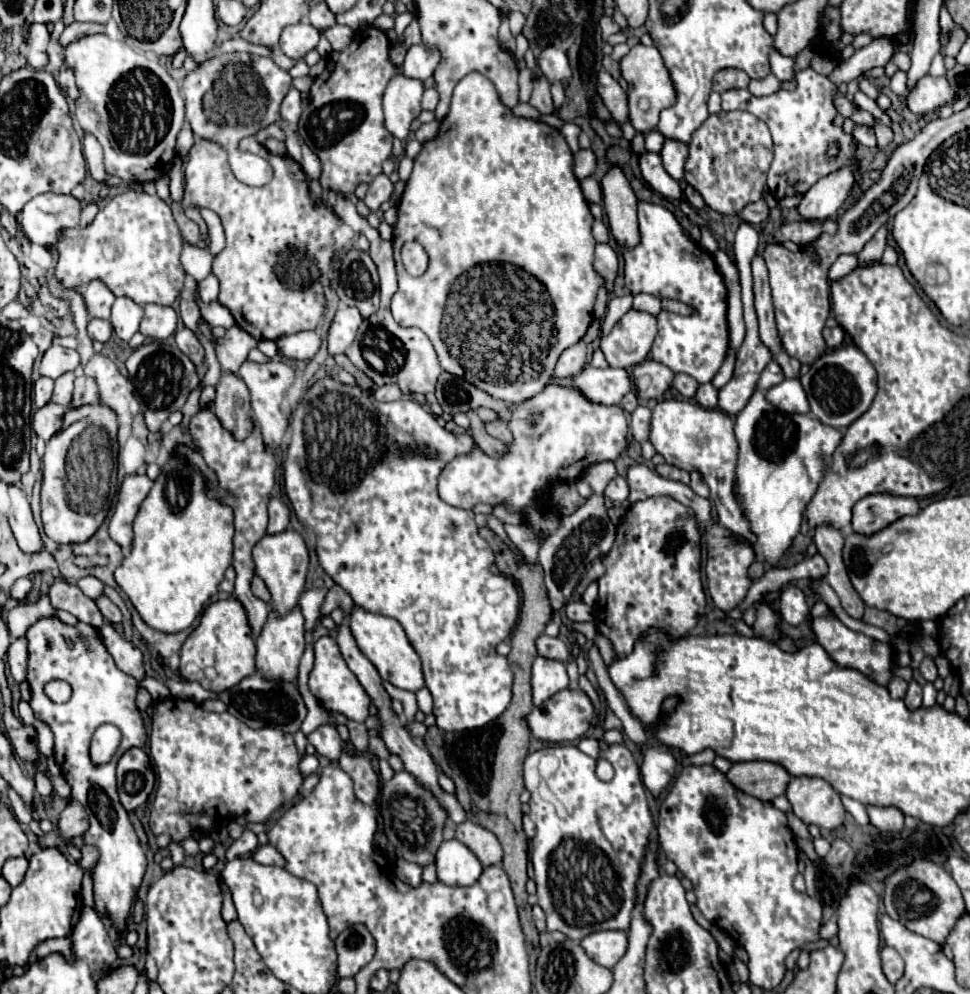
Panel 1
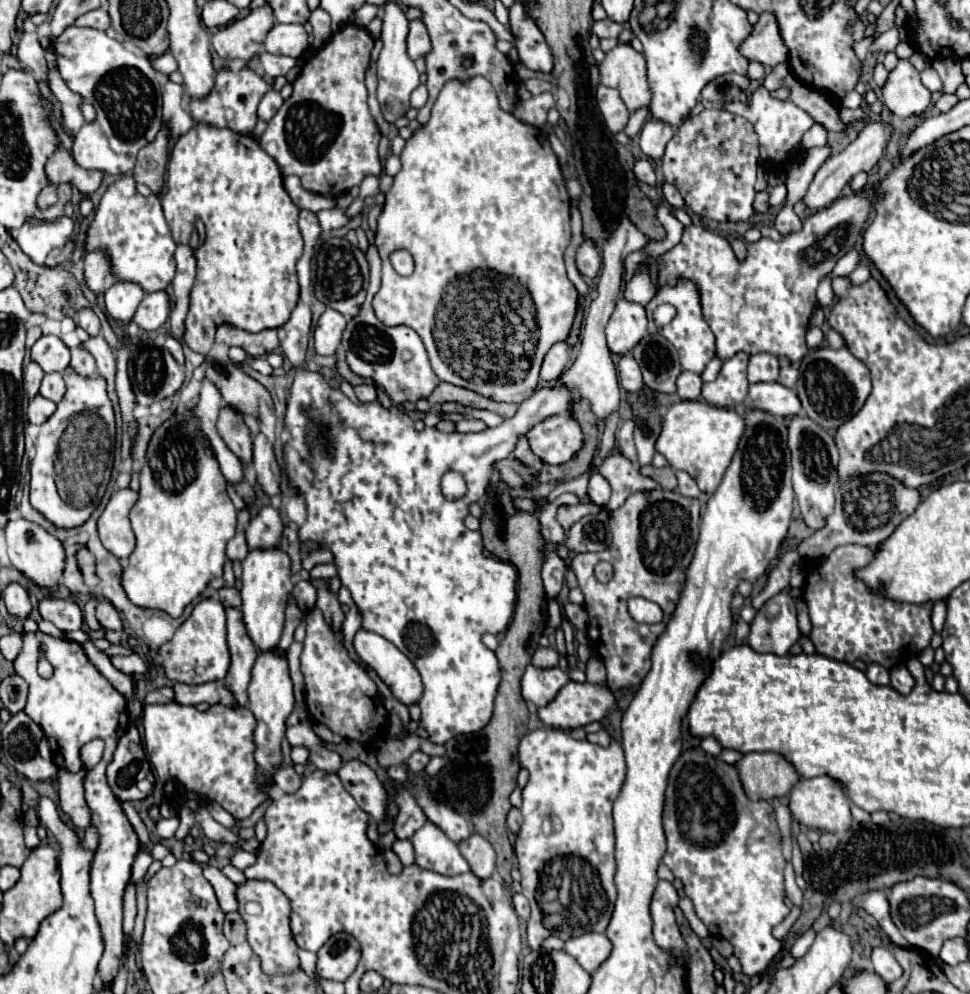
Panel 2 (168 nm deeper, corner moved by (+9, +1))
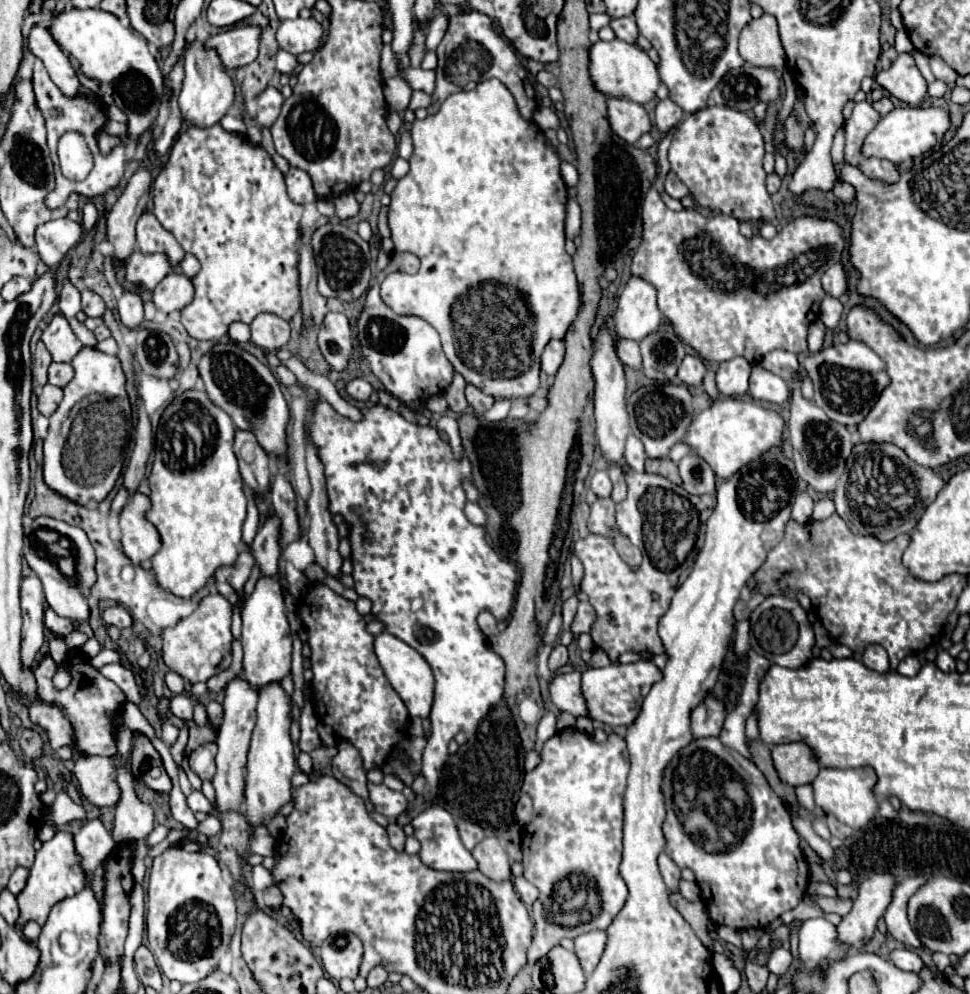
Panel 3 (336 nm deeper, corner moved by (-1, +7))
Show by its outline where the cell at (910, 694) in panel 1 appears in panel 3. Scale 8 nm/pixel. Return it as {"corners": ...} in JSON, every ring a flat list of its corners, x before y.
{"corners":[[907,656,901,660,897,672,903,676,915,676,919,672,919,668,921,668,921,662,917,660,917,656]]}

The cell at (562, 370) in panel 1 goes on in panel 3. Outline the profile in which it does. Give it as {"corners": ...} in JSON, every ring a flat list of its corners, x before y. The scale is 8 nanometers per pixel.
{"corners":[[549,340,541,354,541,370,553,376,563,362,563,340]]}

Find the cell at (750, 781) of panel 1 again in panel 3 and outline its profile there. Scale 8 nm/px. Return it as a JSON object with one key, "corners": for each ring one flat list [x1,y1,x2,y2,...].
{"corners":[[805,742,777,744,773,746,771,756,779,778,791,786,813,782,821,768,817,756,813,754,813,748]]}

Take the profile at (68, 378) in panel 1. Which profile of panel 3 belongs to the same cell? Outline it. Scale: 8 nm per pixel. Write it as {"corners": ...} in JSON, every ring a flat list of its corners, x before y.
{"corners":[[53,362,53,364,49,366,49,384,63,388,63,386,67,386,67,384,71,382,71,376,73,376,73,374,75,374,75,372,73,372,71,364]]}

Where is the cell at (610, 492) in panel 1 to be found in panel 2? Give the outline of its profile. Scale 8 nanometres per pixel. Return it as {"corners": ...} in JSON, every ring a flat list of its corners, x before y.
{"corners":[[593,474,589,478,589,490,587,490,589,498,593,504,597,506,605,506,611,498,611,484,601,476,601,474]]}

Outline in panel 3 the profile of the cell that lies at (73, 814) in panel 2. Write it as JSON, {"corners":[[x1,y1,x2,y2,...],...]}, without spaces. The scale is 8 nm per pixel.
{"corners":[[121,754,115,756,81,756,75,762,73,774,79,780,81,794,87,802,105,808,117,804,121,790,117,784,117,770,121,766]]}

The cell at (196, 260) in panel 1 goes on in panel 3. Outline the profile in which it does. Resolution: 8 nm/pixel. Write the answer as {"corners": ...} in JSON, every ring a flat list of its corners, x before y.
{"corners":[[187,254,183,260,181,260,181,270,187,278,193,278,197,272,199,272,199,260,193,256,193,254]]}

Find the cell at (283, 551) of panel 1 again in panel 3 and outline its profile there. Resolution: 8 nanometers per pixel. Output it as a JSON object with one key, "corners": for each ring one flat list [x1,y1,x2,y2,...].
{"corners":[[279,576,271,580,259,578,255,592,249,596,243,608,243,680,253,688,261,690,267,684,281,682,291,674,291,632,289,622,285,618,285,602,279,584]]}

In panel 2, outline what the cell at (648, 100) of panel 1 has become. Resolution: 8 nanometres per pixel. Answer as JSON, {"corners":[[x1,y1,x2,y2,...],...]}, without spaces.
{"corners":[[617,44,599,64,601,82,617,88,627,110,633,114,651,104,651,88,647,82,645,58,631,44]]}

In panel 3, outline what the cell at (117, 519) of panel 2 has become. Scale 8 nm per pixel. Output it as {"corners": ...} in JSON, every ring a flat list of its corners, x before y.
{"corners":[[143,494,131,496,129,504,119,514,121,534,123,534,123,548,127,558,139,566,153,558,153,554,161,548,161,538,157,528,145,520,147,510,151,508,151,502]]}

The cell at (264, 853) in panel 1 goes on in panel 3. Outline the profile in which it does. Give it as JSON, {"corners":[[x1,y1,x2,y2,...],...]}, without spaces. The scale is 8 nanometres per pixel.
{"corners":[[255,866,255,868,253,868,253,874,251,874,251,882,249,882,253,894,255,894,255,896,261,896,261,892,263,892,265,888,269,888,271,884,273,884,271,872,269,872,267,868,263,868,263,866]]}

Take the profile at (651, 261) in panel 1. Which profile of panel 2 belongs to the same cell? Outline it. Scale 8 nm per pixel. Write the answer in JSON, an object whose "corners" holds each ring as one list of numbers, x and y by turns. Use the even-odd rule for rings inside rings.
{"corners":[[679,278,675,286,663,286,661,288,661,294,657,294,647,306,647,316,649,316,649,334,663,334,673,346,675,350,679,352,679,360,681,360,681,368,683,370,689,370,689,372,695,372,695,374,701,374,705,370,705,366,711,362,711,358,715,358,715,334,711,332,709,324,705,322,705,316,703,316,703,310,701,310,701,292,699,292,699,286,687,278],[659,304,673,304,677,308,677,316,669,322,669,326,663,326,661,330,657,330,653,318,651,318,651,312,659,306]]}

